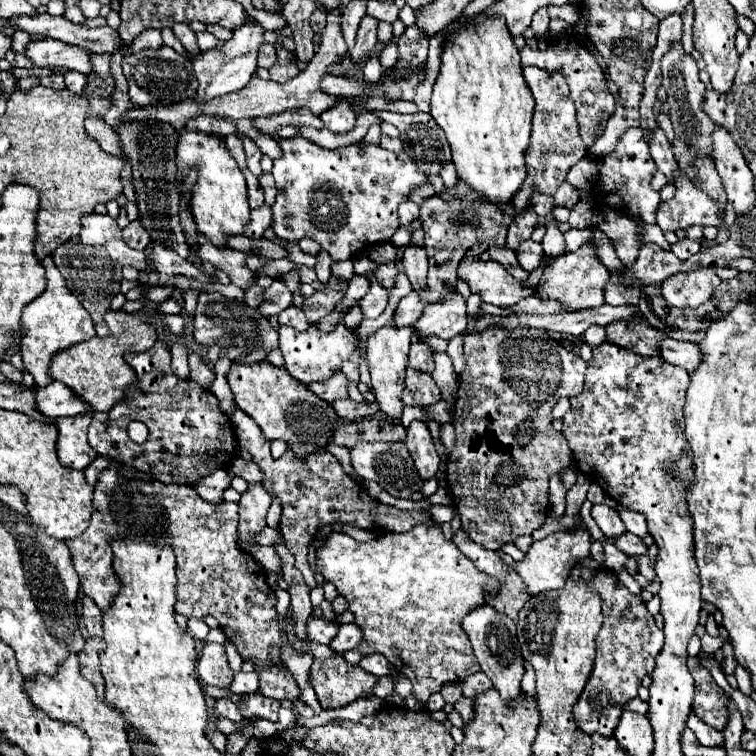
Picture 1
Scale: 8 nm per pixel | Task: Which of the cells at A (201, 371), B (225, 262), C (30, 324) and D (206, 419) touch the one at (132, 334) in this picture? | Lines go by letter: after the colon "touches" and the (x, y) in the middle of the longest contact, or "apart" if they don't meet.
A: apart
B: apart
C: touches (63, 349)
D: touches (134, 375)

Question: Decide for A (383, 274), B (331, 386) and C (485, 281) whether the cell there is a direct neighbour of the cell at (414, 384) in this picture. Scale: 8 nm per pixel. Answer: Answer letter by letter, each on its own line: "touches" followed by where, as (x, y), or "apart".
A: apart
B: apart
C: apart

